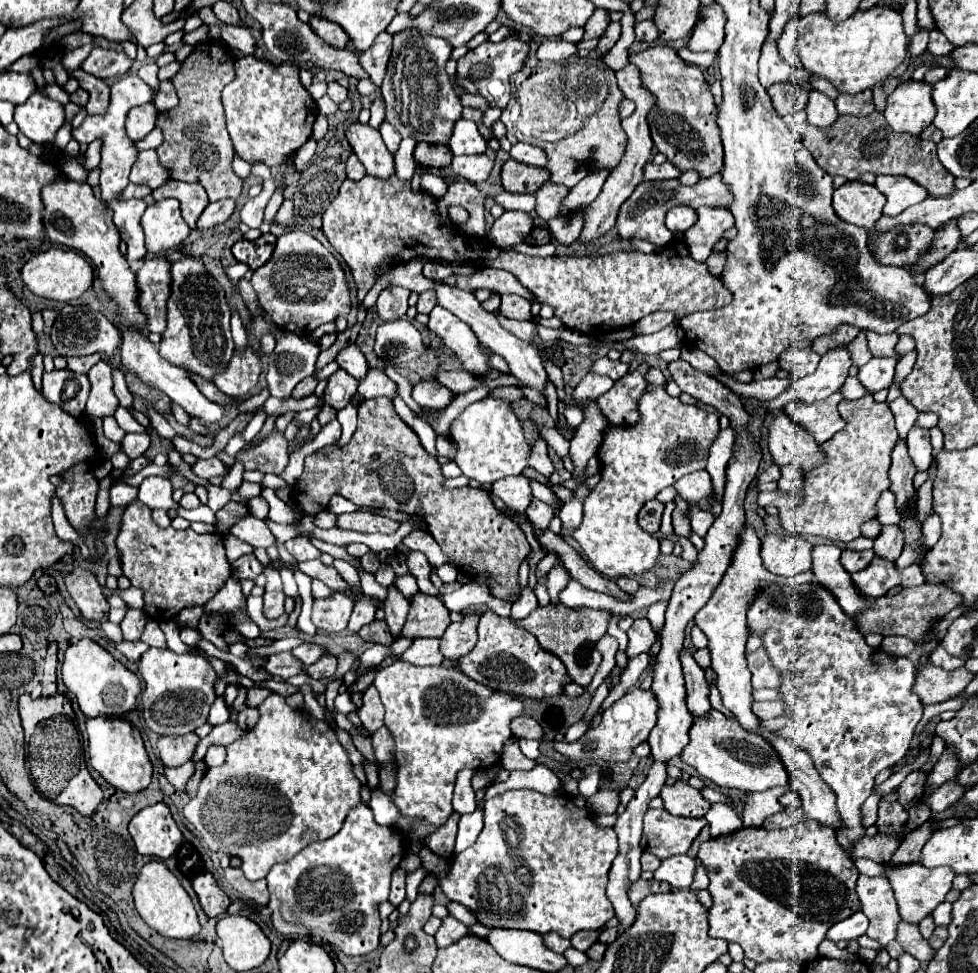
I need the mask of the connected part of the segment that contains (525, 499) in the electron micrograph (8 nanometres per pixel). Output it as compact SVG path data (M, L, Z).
M524 475L510 477L508 483L504 483L504 479L496 481L496 485L492 485L492 493L518 513L524 513L530 499L532 499L532 491L530 491L528 479Z

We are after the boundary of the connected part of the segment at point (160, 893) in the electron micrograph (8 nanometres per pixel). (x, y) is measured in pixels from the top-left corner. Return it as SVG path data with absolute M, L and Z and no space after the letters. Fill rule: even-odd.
M150 861L140 869L132 895L140 917L160 935L172 937L172 939L190 939L200 931L198 915L190 895L186 893L178 877L162 861Z

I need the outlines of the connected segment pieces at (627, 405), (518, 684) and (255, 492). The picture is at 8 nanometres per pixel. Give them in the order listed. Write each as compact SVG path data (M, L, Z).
M648 363L638 365L636 371L618 379L610 391L606 391L604 395L598 397L600 409L612 425L628 427L628 425L636 425L636 421L640 421L638 403L640 403L640 397L644 395L646 383L648 383L646 381L648 371L650 371Z
M492 611L482 613L478 623L478 643L466 657L458 659L458 667L462 673L482 685L488 685L490 689L500 689L502 693L514 693L530 699L562 695L564 687L572 683L564 663L554 653L548 653L532 633L514 627L512 621Z
M243 481L239 489L238 494L246 499L252 499L254 497L260 496L262 491L262 486L260 484L254 484L249 481Z

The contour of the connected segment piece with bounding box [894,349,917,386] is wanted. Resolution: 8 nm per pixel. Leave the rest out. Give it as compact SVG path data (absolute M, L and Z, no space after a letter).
M911 351L906 354L896 365L894 383L898 386L902 384L905 378L910 374L913 369L914 363L917 359L917 351Z

